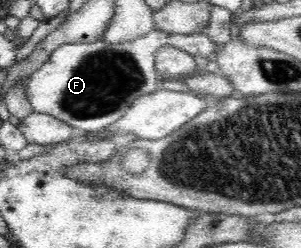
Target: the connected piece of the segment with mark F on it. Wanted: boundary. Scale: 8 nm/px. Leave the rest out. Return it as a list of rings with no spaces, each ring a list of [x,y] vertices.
[[[153,30],[132,42],[114,44],[102,39],[58,47],[50,60],[24,82],[33,111],[51,115],[72,125],[75,131],[100,132],[116,123],[138,97],[159,88],[155,82],[155,58],[160,49],[174,46],[194,57],[214,53],[214,42],[200,34],[172,34]]]

